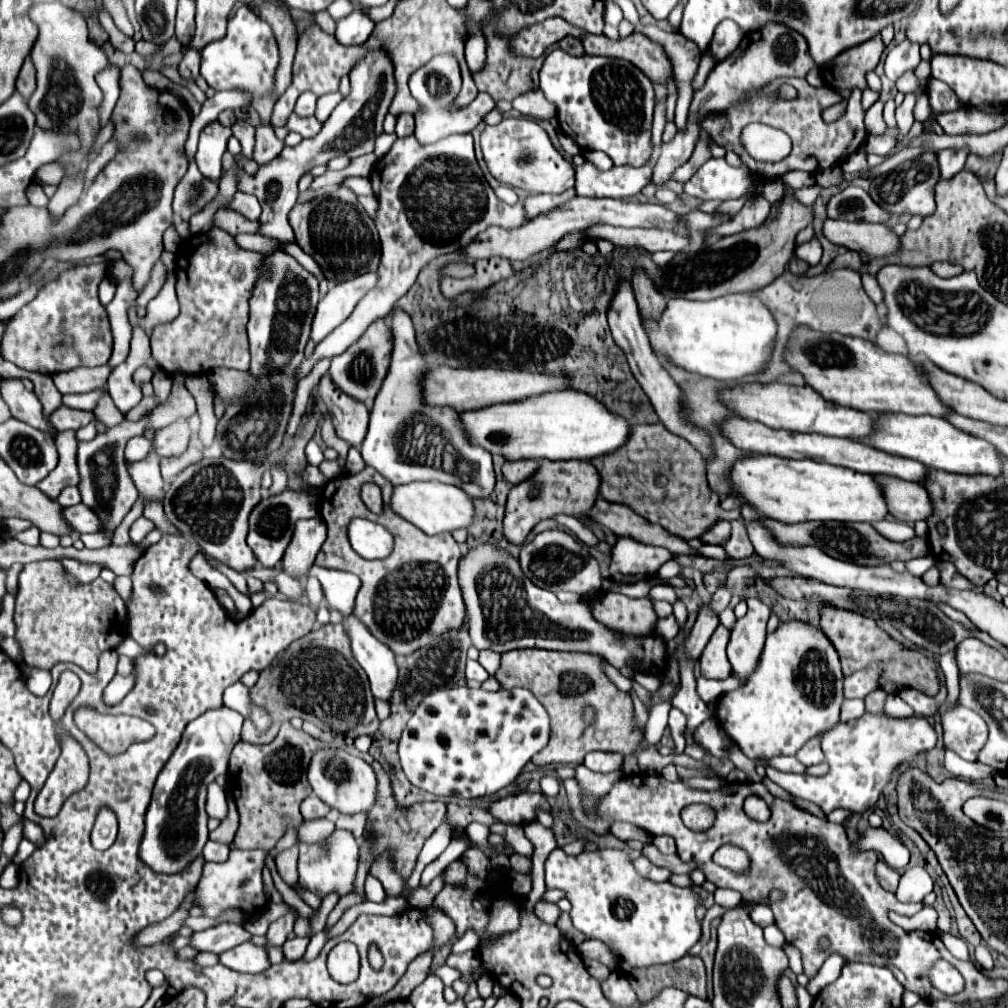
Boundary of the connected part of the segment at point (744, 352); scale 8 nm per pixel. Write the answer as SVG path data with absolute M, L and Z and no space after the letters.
M749 291L711 301L671 299L659 325L647 325L647 335L657 353L667 355L685 371L721 381L741 381L745 375L759 375L767 369L777 341L777 323L755 291Z

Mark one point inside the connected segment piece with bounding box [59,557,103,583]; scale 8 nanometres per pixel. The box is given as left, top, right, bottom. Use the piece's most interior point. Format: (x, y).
(86, 572)

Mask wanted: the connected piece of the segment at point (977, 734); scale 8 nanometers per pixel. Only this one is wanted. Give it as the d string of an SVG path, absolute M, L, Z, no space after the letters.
M953 701L941 711L945 749L955 751L967 761L977 761L981 745L987 741L987 725L979 713L965 709L959 701Z

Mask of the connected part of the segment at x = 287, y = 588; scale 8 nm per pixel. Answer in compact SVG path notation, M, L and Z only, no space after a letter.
M279 573L273 581L277 583L279 591L281 591L281 593L285 593L285 595L295 595L295 597L299 597L299 593L303 593L303 589L301 589L299 581L295 581L295 579L287 577L285 573Z

